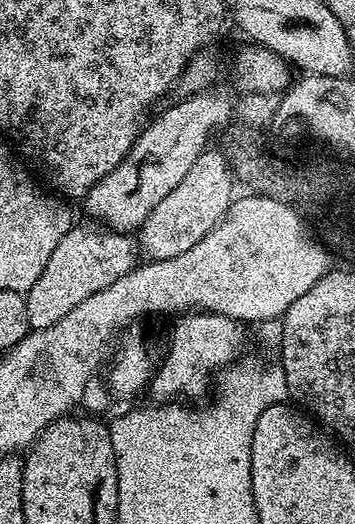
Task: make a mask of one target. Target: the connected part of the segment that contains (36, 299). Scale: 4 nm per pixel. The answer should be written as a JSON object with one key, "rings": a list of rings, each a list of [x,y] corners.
{"rings":[[[98,224],[73,225],[53,250],[48,265],[25,293],[28,320],[32,330],[47,329],[64,318],[73,307],[91,294],[104,290],[137,265],[138,246],[127,233],[115,232]]]}

